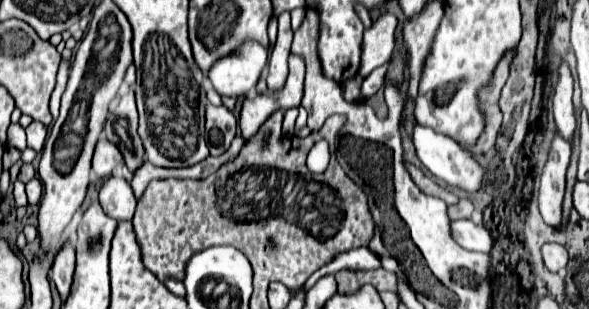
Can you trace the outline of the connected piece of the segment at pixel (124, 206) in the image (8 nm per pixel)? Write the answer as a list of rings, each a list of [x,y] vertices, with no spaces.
[[[120,175],[108,177],[100,187],[98,199],[104,213],[114,217],[116,221],[130,221],[134,217],[136,197],[132,193],[130,183],[124,177]]]

